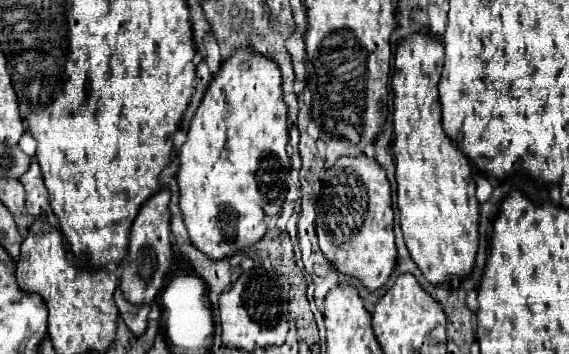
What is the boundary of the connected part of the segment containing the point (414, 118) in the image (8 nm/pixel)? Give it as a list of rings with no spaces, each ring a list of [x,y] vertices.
[[[408,37],[396,49],[392,75],[394,89],[394,143],[396,183],[400,225],[406,247],[432,285],[450,283],[454,277],[466,279],[474,271],[478,251],[476,177],[466,157],[456,145],[450,145],[442,129],[438,81],[444,67],[442,41],[426,37]]]

